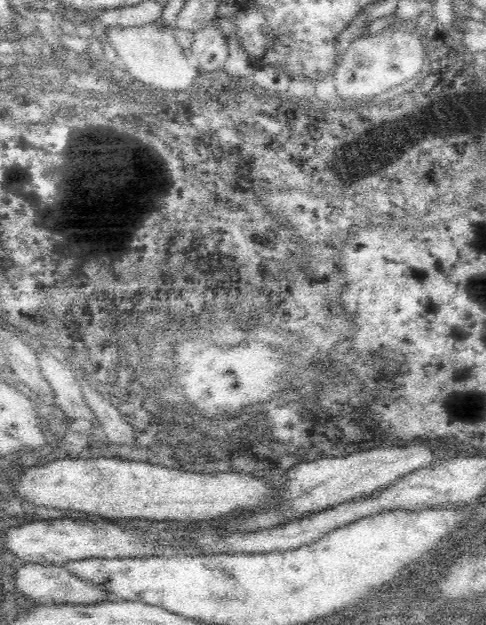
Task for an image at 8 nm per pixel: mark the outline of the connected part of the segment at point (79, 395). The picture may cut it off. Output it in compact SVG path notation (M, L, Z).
M38 350L38 364L40 365L42 376L53 388L54 403L63 413L71 419L87 419L92 423L92 433L98 433L99 424L97 416L90 410L83 397L83 392L79 382L76 382L74 374L58 362L58 358Z

